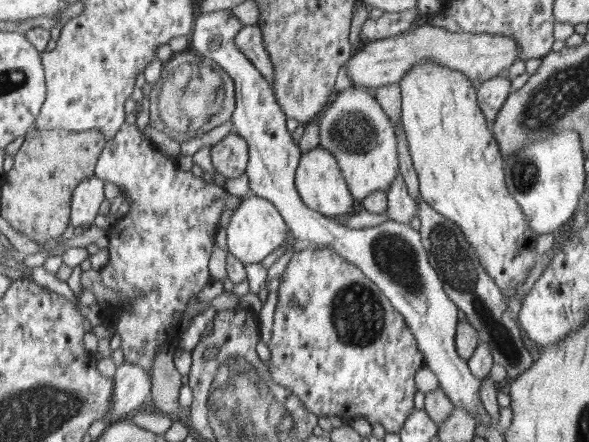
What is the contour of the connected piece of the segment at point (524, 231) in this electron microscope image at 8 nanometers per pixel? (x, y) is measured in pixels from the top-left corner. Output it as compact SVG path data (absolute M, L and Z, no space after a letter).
M434 62L418 64L398 83L402 92L402 127L418 175L420 197L459 226L478 253L482 269L486 270L491 280L498 283L502 295L515 297L517 289L525 283L530 270L540 258L535 251L537 237L518 199L506 186L505 161L497 147L496 138L489 135L486 115L478 99L479 85L458 70Z

